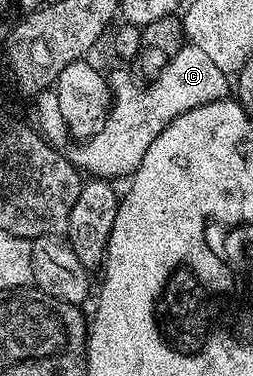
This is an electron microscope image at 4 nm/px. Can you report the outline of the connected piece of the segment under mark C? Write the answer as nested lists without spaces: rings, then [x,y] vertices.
[[[183,43],[179,52],[174,55],[169,64],[159,73],[159,76],[151,79],[146,87],[136,83],[137,77],[127,71],[127,67],[119,66],[113,73],[110,72],[108,81],[111,91],[111,108],[106,115],[104,128],[92,137],[81,143],[82,151],[74,156],[77,165],[89,171],[93,177],[103,177],[107,180],[129,177],[143,160],[148,148],[152,146],[152,140],[156,138],[176,118],[192,108],[200,107],[204,103],[218,102],[222,98],[229,97],[232,90],[232,82],[229,75],[222,73],[220,68],[206,55],[205,51],[190,43]]]

